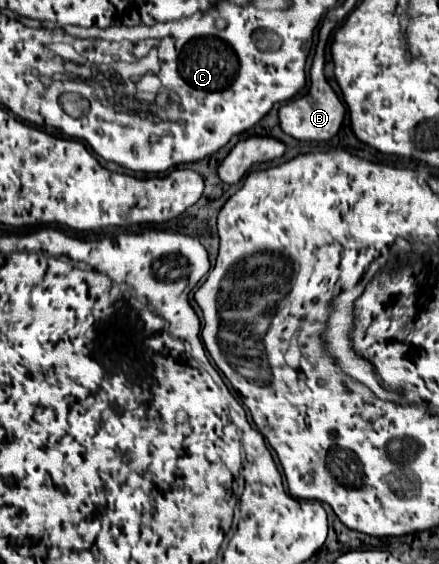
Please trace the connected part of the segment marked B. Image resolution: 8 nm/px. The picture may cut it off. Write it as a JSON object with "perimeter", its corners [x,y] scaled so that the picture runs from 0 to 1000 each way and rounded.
{"perimeter":[[[736,35],[727,53],[724,85],[720,85],[720,99],[711,110],[711,124],[706,124],[706,160],[688,177],[665,177],[656,184],[647,184],[638,191],[638,223],[651,238],[661,238],[674,248],[752,248],[756,241],[770,238],[779,216],[784,216],[784,202],[788,191],[774,181],[774,174],[765,170],[765,163],[756,160],[756,152],[747,149],[743,135],[738,135],[738,110],[743,110],[740,94],[743,82],[752,64],[761,53],[761,41],[749,35]]]}

